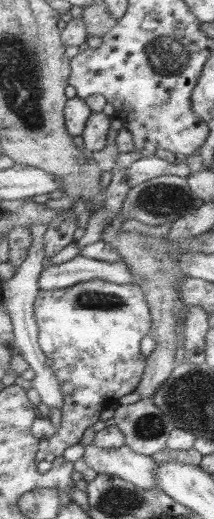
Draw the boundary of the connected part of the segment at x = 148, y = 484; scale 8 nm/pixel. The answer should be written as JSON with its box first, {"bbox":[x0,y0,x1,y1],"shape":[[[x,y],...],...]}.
{"bbox":[80,442,157,490],"shape":[[[89,442],[84,446],[80,460],[91,474],[113,475],[141,490],[151,490],[157,488],[157,484],[154,484],[156,463],[152,457],[136,453],[125,444],[119,448],[99,448]]]}

